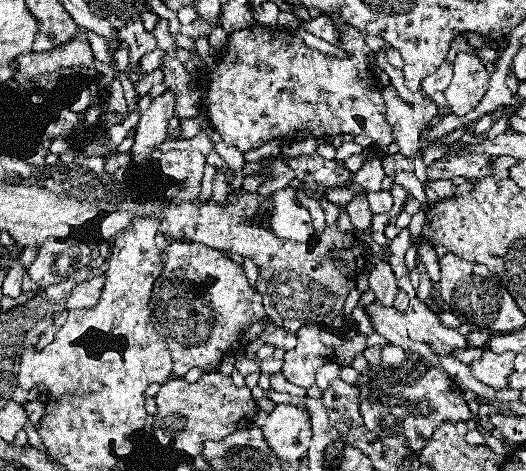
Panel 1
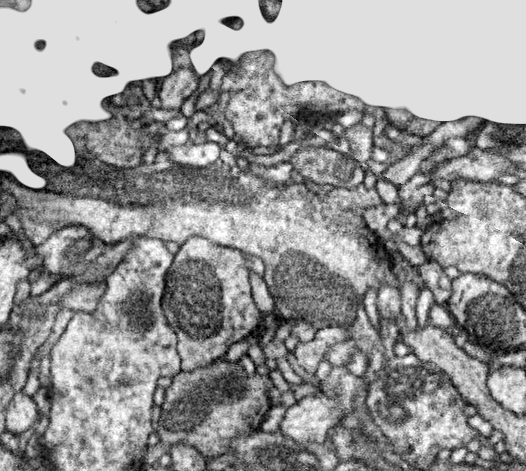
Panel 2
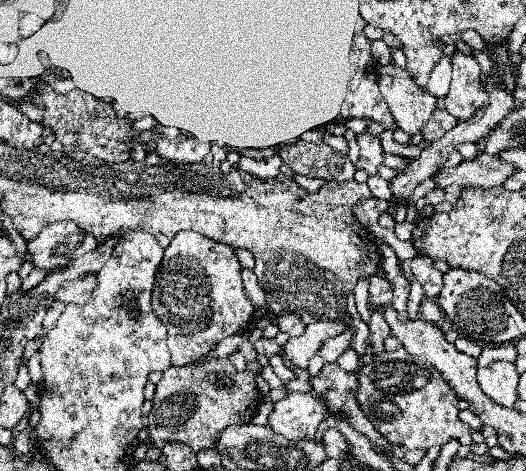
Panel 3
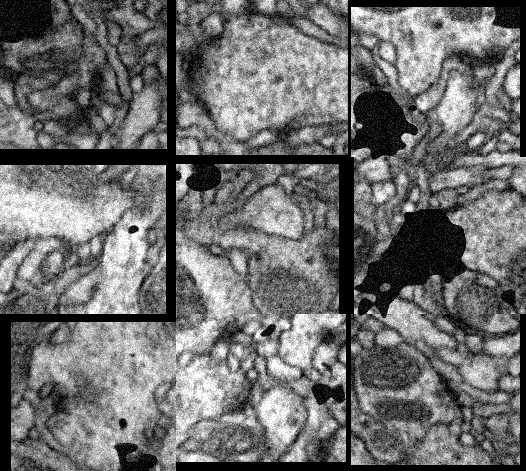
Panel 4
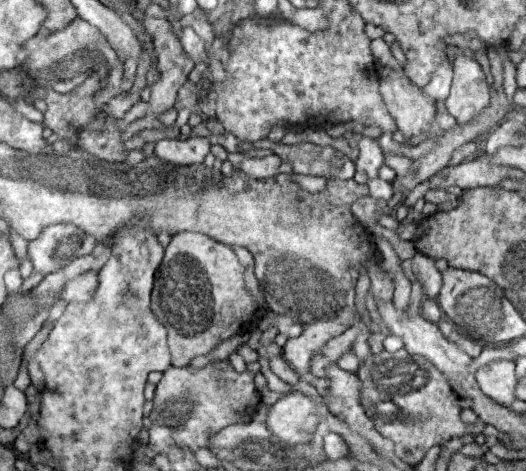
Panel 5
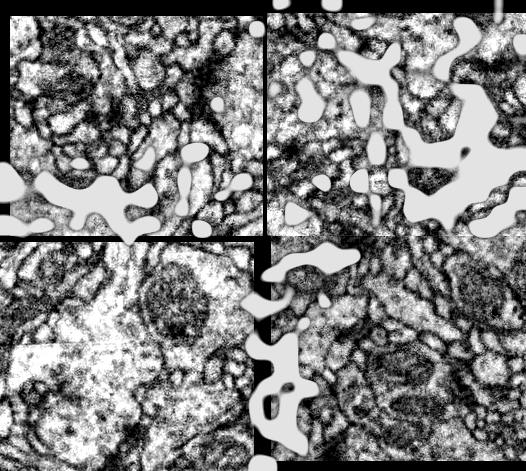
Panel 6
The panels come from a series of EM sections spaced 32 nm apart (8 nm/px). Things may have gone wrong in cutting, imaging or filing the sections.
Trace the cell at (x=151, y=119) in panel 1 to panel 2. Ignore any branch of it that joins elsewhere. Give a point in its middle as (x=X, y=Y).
(x=179, y=84)

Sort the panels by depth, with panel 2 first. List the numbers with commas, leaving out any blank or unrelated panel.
2, 3, 5, 1, 4, 6

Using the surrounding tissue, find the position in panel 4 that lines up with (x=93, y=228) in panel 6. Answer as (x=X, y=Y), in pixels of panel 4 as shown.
(x=74, y=220)

